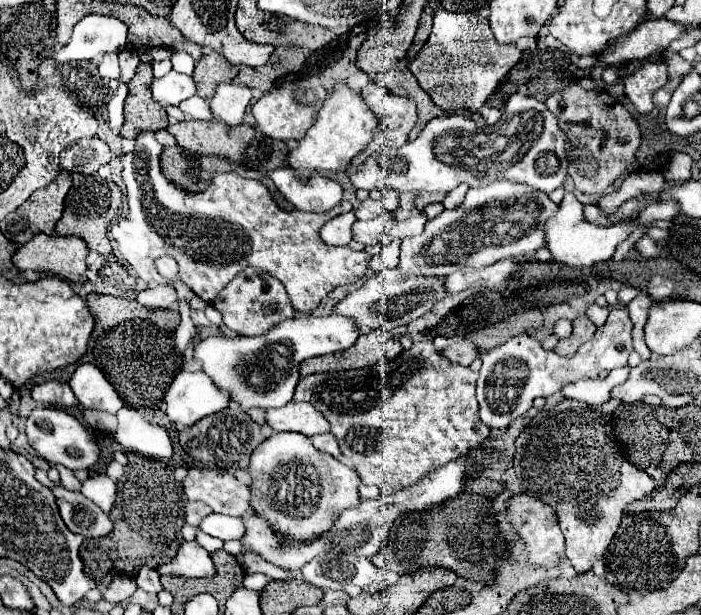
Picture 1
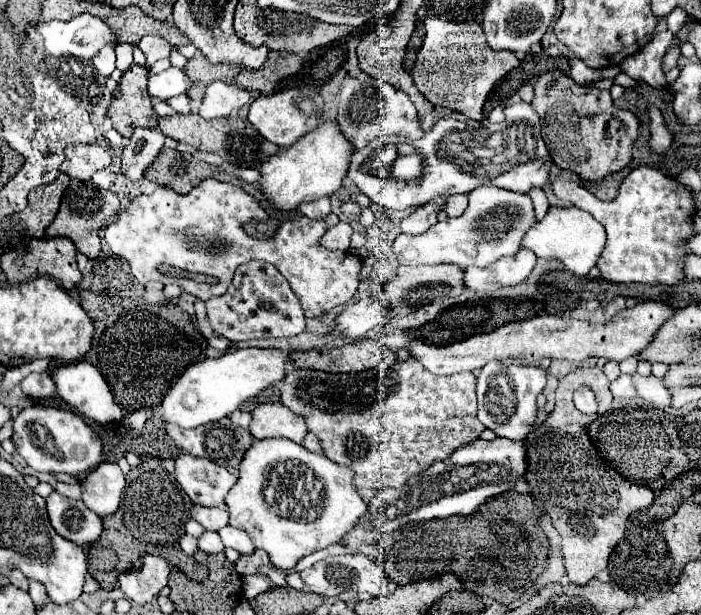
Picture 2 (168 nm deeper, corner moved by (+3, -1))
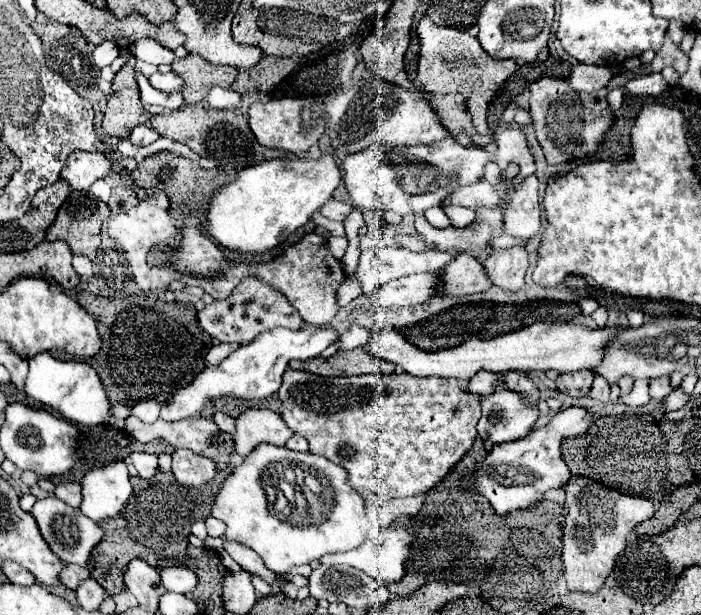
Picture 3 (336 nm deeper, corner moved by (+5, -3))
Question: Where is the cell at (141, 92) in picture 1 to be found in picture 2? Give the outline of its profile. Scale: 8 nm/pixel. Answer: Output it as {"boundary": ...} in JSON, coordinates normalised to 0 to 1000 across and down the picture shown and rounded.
{"boundary":[[[188,104],[171,127],[165,156],[157,166],[154,189],[160,205],[185,224],[191,208],[223,208],[225,185],[214,169],[214,153],[208,146],[211,114],[205,107]]]}

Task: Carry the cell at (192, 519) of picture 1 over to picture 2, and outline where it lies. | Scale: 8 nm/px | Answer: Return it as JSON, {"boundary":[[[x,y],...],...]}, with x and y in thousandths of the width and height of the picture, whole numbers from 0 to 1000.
{"boundary":[[[277,823],[274,826],[274,842],[280,846],[280,849],[285,849],[294,862],[314,862],[320,852],[325,852],[325,836],[322,836],[322,829],[320,826],[305,826],[305,829],[300,829],[300,826],[288,826],[288,823]]]}

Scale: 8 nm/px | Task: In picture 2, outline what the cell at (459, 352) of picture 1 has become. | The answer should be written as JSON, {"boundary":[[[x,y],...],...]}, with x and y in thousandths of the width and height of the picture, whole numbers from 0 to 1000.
{"boundary":[[[910,491],[904,501],[884,504],[864,527],[839,527],[836,520],[802,517],[802,514],[765,514],[742,524],[728,524],[716,533],[708,533],[696,543],[679,543],[659,556],[648,556],[639,563],[613,563],[599,553],[588,553],[582,563],[582,576],[602,589],[608,602],[616,608],[653,608],[685,602],[696,585],[748,585],[750,592],[765,592],[773,582],[785,585],[819,585],[830,589],[842,579],[864,582],[864,585],[890,585],[910,576],[922,566],[933,546],[933,540],[961,511],[959,501],[942,491]]]}

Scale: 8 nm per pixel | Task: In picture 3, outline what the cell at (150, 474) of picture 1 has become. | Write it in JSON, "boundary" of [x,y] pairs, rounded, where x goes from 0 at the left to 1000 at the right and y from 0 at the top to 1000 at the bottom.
{"boundary":[[[311,763],[308,780],[297,787],[291,800],[271,800],[271,793],[251,787],[243,767],[225,767],[217,780],[188,774],[185,784],[191,790],[191,803],[185,807],[183,820],[177,820],[171,839],[143,849],[143,855],[148,859],[148,875],[134,888],[126,911],[126,927],[131,940],[160,969],[177,956],[174,933],[180,930],[180,920],[188,907],[205,907],[217,920],[223,920],[223,914],[237,904],[262,911],[262,891],[268,888],[265,875],[271,868],[274,849],[291,846],[300,836],[308,800],[314,800],[325,772],[324,763]]]}

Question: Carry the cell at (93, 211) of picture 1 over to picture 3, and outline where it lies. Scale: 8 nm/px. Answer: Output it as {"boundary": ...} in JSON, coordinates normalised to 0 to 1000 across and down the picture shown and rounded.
{"boundary":[[[97,315],[94,328],[86,335],[80,358],[74,361],[74,367],[66,377],[66,390],[77,393],[77,390],[91,390],[106,413],[123,416],[123,420],[134,420],[140,413],[140,400],[143,400],[143,371],[146,361],[157,351],[157,338],[154,332],[148,332],[146,325],[140,325],[131,315]]]}

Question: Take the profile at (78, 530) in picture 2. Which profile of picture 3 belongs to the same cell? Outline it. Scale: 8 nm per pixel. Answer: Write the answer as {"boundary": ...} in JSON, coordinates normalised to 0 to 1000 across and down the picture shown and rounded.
{"boundary":[[[66,807],[66,810],[54,813],[49,820],[49,826],[46,826],[46,839],[51,842],[54,859],[57,859],[60,872],[63,872],[63,878],[68,881],[68,888],[74,891],[74,898],[80,898],[91,914],[123,920],[131,891],[148,872],[148,862],[134,846],[120,839],[114,829],[97,823],[94,816],[83,813],[80,807]]]}

